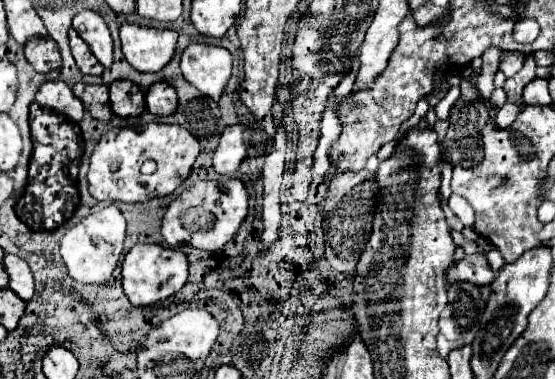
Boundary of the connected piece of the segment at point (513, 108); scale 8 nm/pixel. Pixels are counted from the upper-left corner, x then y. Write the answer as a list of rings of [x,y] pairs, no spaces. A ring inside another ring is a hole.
[[[519,101],[519,103],[505,103],[505,105],[497,111],[497,115],[495,115],[497,127],[499,127],[499,129],[509,127],[511,121],[513,121],[513,119],[517,117],[517,113],[521,111],[521,105],[525,105],[525,103],[523,103],[523,101]]]

